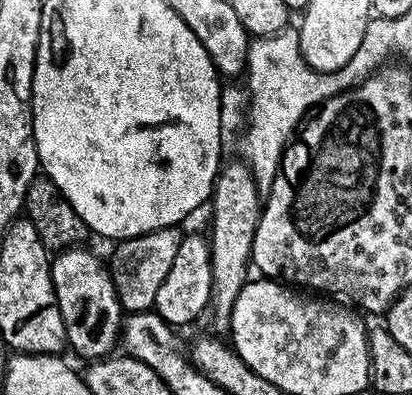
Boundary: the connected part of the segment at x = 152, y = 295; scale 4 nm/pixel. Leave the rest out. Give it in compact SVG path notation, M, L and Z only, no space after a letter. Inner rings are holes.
M178 226L162 227L114 244L115 252L109 258L109 270L119 305L124 312L150 311L154 308L157 292L177 257L177 249L181 249L184 232L179 230Z

